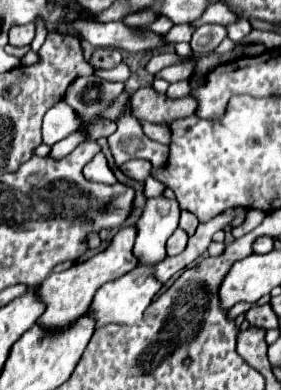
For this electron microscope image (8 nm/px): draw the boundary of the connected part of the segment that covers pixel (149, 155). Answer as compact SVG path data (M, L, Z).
M132 112L124 114L124 118L118 120L118 130L108 138L108 146L116 164L144 156L144 160L154 164L154 168L160 168L168 160L168 146L150 140L142 132L142 126L132 116Z

